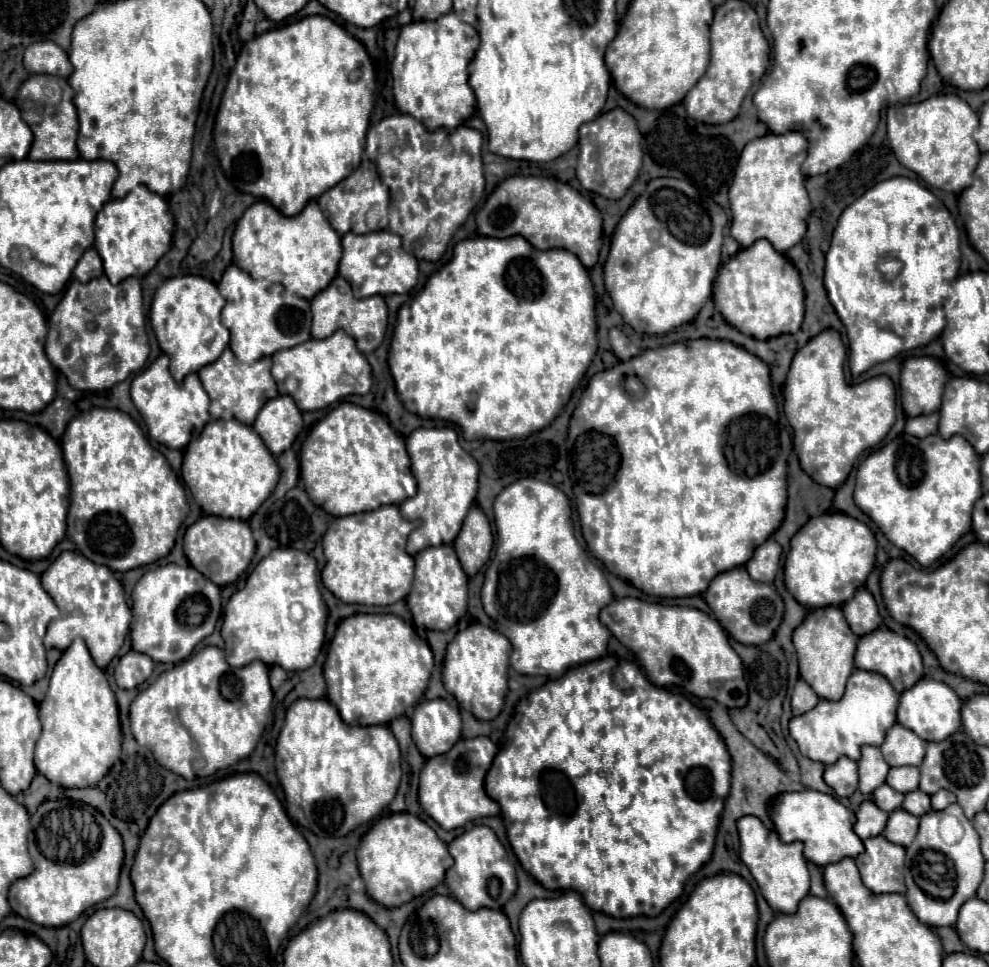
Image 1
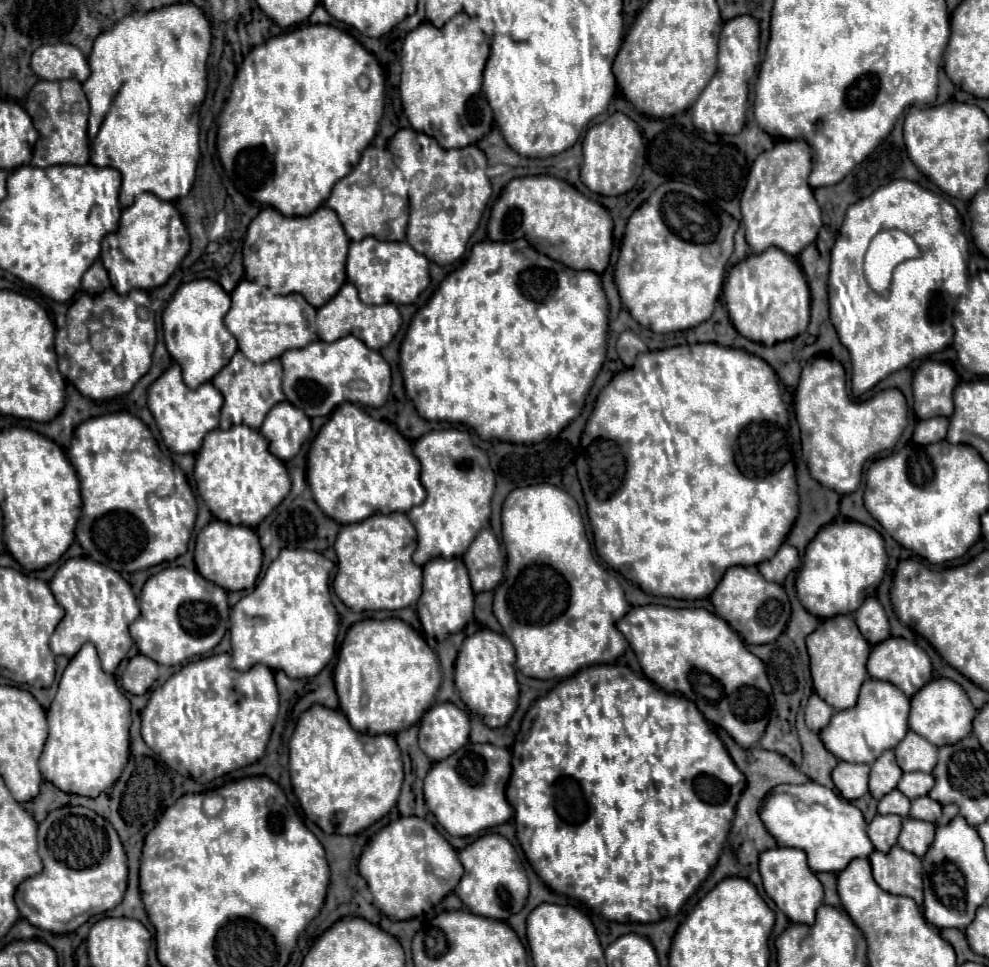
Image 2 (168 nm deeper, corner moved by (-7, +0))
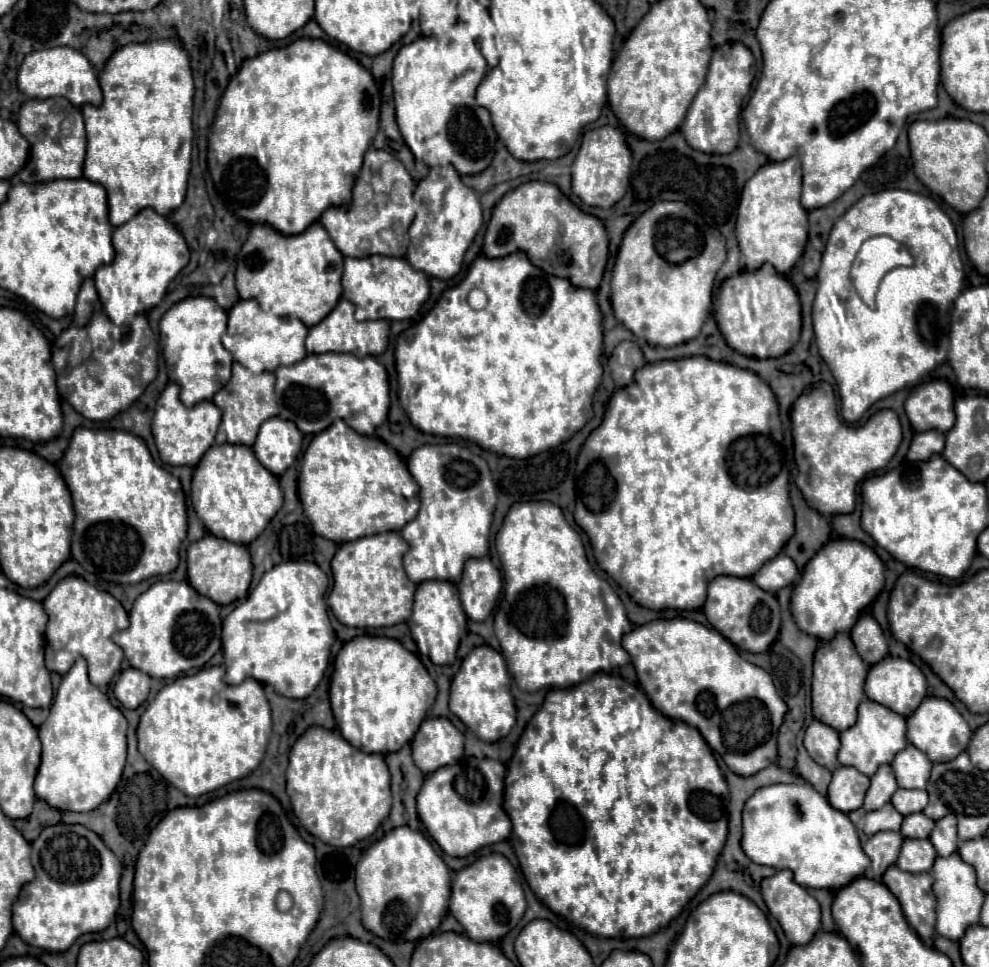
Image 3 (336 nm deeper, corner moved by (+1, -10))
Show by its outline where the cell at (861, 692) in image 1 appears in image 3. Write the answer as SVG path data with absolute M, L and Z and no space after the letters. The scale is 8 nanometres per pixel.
M864 700L858 706L858 722L852 728L840 732L840 738L842 750L838 752L838 762L842 766L854 766L862 770L862 774L872 776L882 764L890 764L894 756L906 748L906 718L894 714L892 710L886 710L886 706Z

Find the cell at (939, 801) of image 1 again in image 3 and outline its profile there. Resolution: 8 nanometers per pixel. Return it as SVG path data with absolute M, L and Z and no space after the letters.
M948 814L946 818L936 822L934 832L930 834L930 842L934 844L938 856L950 856L958 850L958 836L956 836L956 818Z

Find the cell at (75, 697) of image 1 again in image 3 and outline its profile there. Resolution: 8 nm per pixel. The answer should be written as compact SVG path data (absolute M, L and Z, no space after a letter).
M78 658L62 676L46 722L38 728L42 742L42 764L34 792L52 808L62 812L90 812L116 790L126 762L126 718L110 704L86 674L86 660Z

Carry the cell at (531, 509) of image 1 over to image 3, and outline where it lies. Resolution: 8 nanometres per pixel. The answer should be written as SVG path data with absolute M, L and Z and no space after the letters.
M552 502L514 504L496 534L496 550L504 572L504 600L494 616L494 632L520 690L538 692L544 686L572 688L596 672L610 672L630 662L630 654L620 644L622 636L632 630L624 604L612 586L592 570L580 534L568 526L558 506Z

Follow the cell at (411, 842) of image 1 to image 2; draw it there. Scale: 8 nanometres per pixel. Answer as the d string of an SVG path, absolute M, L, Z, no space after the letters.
M402 816L384 826L364 848L358 870L368 882L374 906L394 920L408 920L432 910L462 878L458 852L424 818Z

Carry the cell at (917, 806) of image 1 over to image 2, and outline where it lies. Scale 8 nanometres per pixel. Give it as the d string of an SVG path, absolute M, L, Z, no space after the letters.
M920 796L920 798L912 800L912 808L910 808L912 818L926 820L926 822L936 822L940 814L942 814L940 802L932 800L930 796Z

